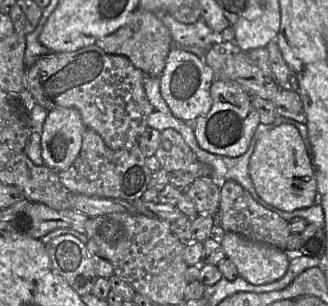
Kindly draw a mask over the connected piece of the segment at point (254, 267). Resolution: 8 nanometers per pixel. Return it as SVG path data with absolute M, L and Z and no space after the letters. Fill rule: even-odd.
M225 232L221 245L226 257L235 264L239 276L253 285L263 285L277 281L288 270L291 255L278 248L251 241L234 232Z

